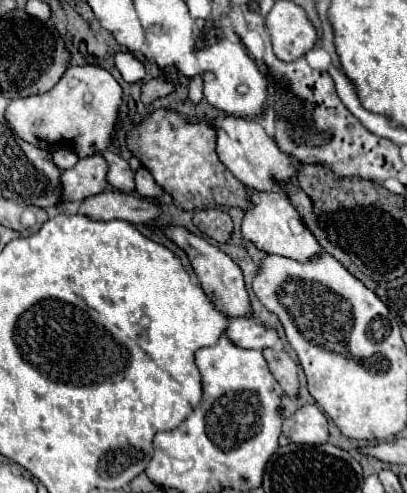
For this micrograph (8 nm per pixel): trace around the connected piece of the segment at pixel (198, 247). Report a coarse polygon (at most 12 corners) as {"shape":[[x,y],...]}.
{"shape":[[184,228],[162,232],[188,254],[216,310],[252,316],[242,270]]}

